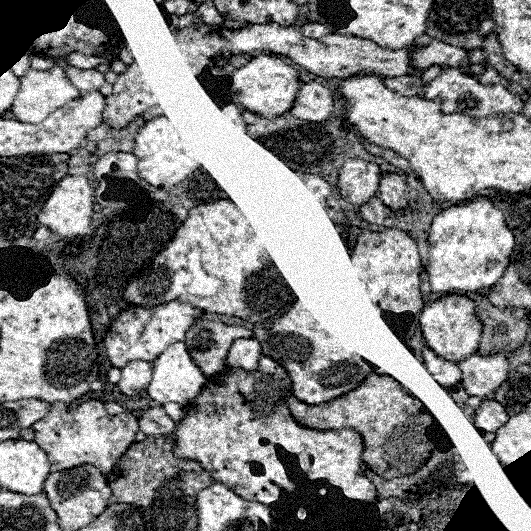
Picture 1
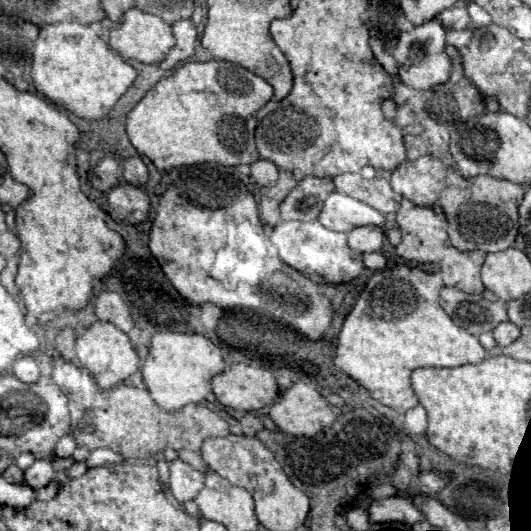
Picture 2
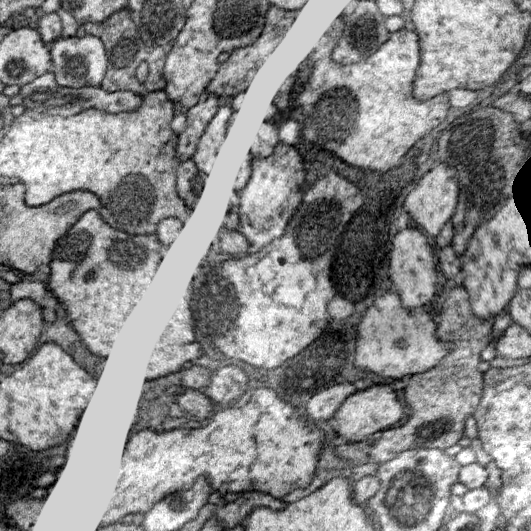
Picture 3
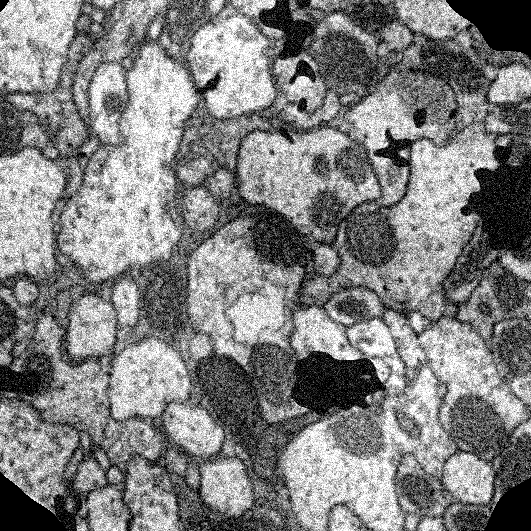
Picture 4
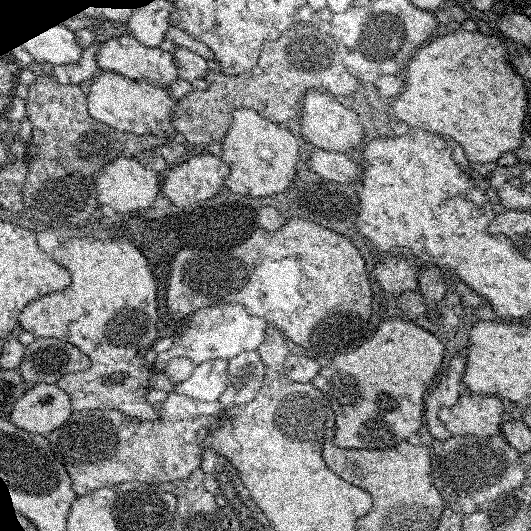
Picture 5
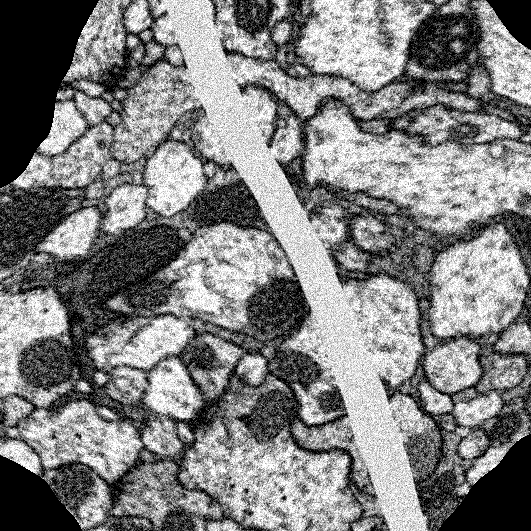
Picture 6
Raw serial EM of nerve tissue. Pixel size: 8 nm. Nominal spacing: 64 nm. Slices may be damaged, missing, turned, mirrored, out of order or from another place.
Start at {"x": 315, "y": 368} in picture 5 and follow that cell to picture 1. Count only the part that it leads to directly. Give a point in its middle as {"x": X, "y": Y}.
{"x": 243, "y": 354}

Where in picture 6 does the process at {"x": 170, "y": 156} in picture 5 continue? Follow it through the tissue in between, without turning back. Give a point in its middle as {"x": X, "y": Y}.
{"x": 96, "y": 190}

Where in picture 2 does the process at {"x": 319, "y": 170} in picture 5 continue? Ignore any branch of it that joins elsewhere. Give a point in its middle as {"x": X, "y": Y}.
{"x": 110, "y": 308}

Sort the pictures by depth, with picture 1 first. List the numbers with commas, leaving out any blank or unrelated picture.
1, 6, 2, 3, 4, 5

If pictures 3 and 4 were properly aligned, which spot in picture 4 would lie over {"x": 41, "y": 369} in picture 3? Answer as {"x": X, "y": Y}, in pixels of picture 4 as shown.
{"x": 257, "y": 81}

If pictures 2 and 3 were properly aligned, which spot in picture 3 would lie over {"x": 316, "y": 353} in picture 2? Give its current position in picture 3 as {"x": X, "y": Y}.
{"x": 374, "y": 191}

